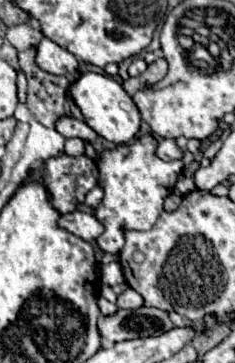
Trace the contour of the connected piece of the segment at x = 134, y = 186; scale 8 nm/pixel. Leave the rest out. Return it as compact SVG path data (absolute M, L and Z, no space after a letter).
M146 133L132 143L104 149L98 153L98 185L104 189L104 197L94 209L96 219L104 225L104 233L96 239L104 253L118 255L124 245L124 231L128 229L150 229L158 215L164 211L162 203L172 193L174 183L182 175L182 161L162 161L156 155L158 141Z

